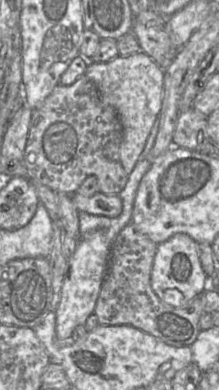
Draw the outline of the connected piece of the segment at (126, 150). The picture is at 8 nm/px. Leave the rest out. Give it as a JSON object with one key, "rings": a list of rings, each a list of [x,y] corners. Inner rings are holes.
{"rings":[[[139,51],[128,56],[119,55],[109,62],[89,62],[85,75],[98,89],[102,101],[118,115],[123,129],[120,161],[129,175],[140,160],[152,126],[160,114],[164,70],[149,55]]]}

